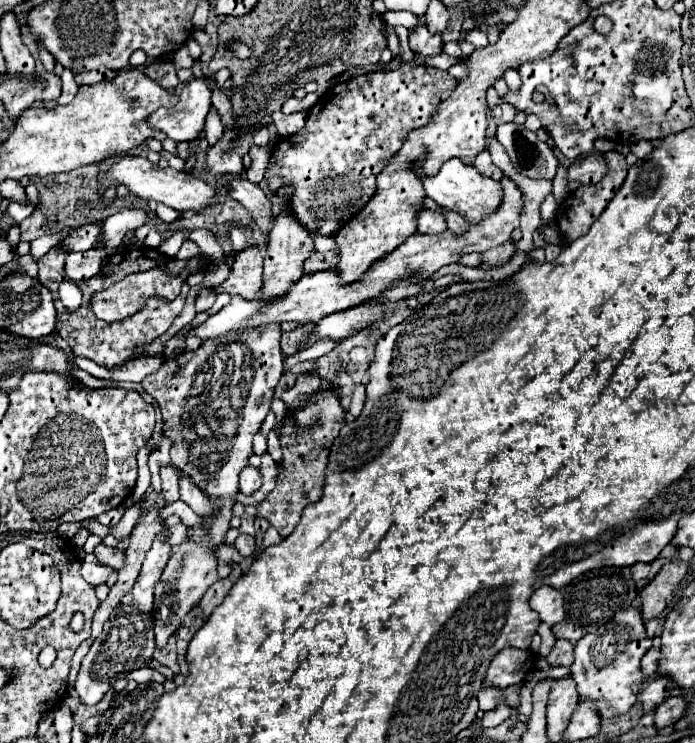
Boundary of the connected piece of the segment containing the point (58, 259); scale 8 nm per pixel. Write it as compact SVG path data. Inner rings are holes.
M62 246L52 248L48 254L44 254L38 260L38 280L48 288L48 290L58 290L60 286L60 272L64 270L64 260L68 256L68 250Z

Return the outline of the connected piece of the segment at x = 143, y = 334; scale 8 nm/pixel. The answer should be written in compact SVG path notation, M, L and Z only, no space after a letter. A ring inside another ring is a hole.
M185 282L182 290L176 300L166 302L166 300L158 300L158 298L150 298L148 304L144 304L144 308L140 312L136 312L136 316L128 316L128 320L120 320L120 322L104 322L104 320L94 320L94 316L90 314L90 310L86 310L86 314L82 314L78 320L78 312L74 314L62 314L60 312L60 304L58 304L58 322L56 322L56 332L70 344L74 356L84 356L94 360L100 366L106 368L116 368L122 366L126 360L130 360L136 352L134 348L140 344L148 344L152 340L156 340L158 336L162 336L172 320L180 314L183 309L190 286ZM78 322L90 324L90 328L78 328Z

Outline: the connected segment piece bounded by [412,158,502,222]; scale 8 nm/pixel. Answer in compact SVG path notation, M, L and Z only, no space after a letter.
M456 158L446 160L440 166L438 174L434 174L434 176L424 174L424 168L422 168L422 164L418 160L412 162L412 168L414 168L414 172L418 172L418 176L420 176L422 184L424 184L424 190L426 190L426 196L428 198L432 198L436 204L440 204L440 206L444 206L448 210L458 212L468 222L470 220L472 222L478 222L482 218L482 214L496 210L496 206L500 204L500 190L502 190L500 184L496 180L490 180L488 176L476 172L474 166L468 166L468 164L464 164L464 162L456 160Z

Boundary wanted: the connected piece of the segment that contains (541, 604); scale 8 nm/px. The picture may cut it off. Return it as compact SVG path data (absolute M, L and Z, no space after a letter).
M552 586L538 588L530 596L530 608L536 610L540 614L540 620L546 622L550 628L564 620L564 598Z

